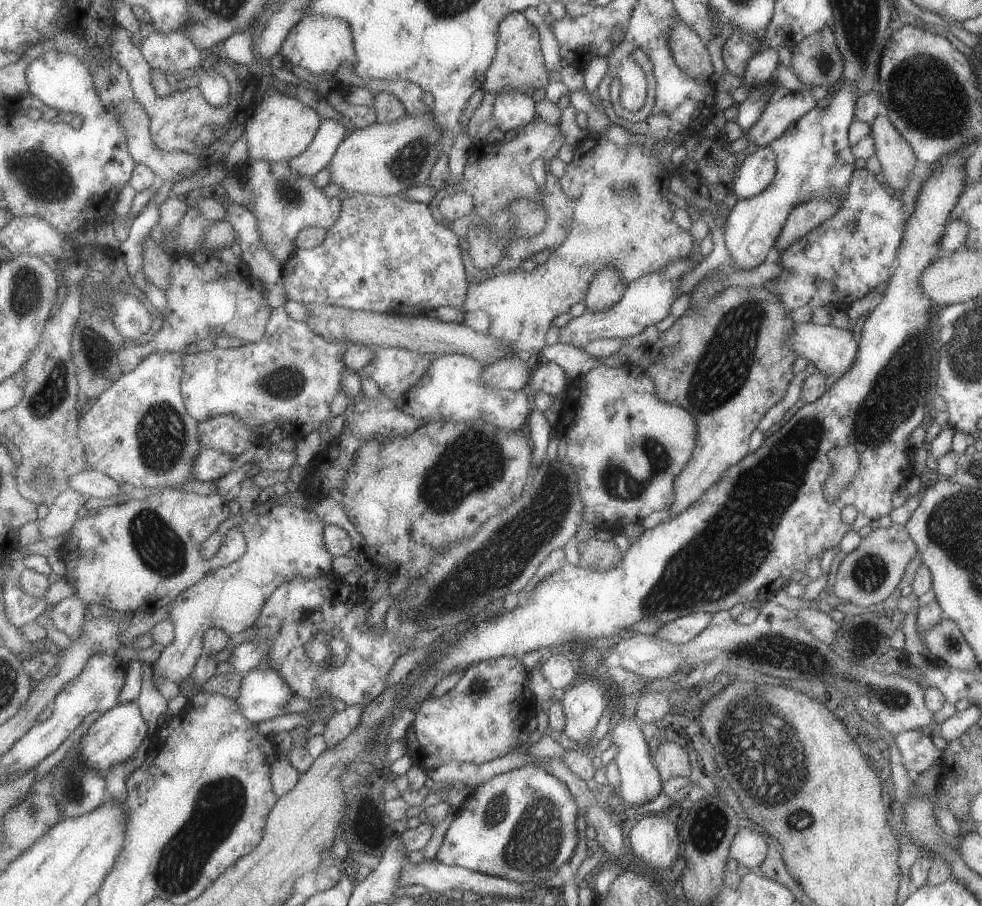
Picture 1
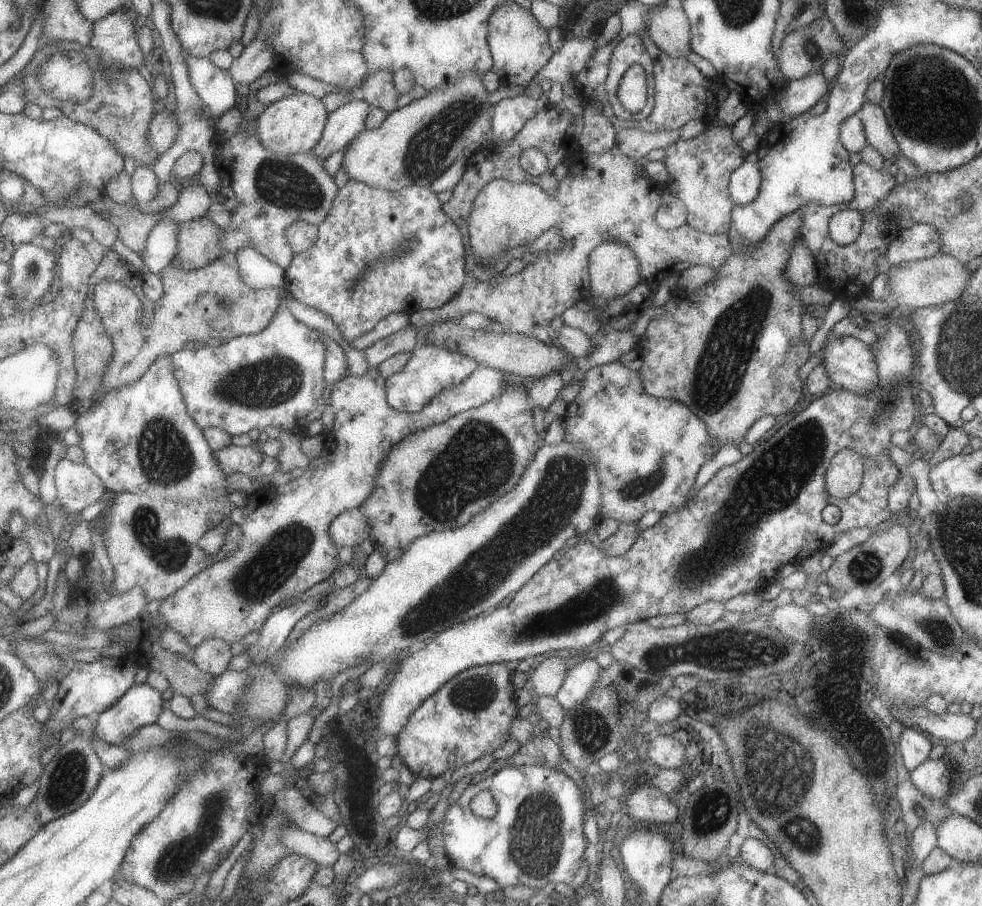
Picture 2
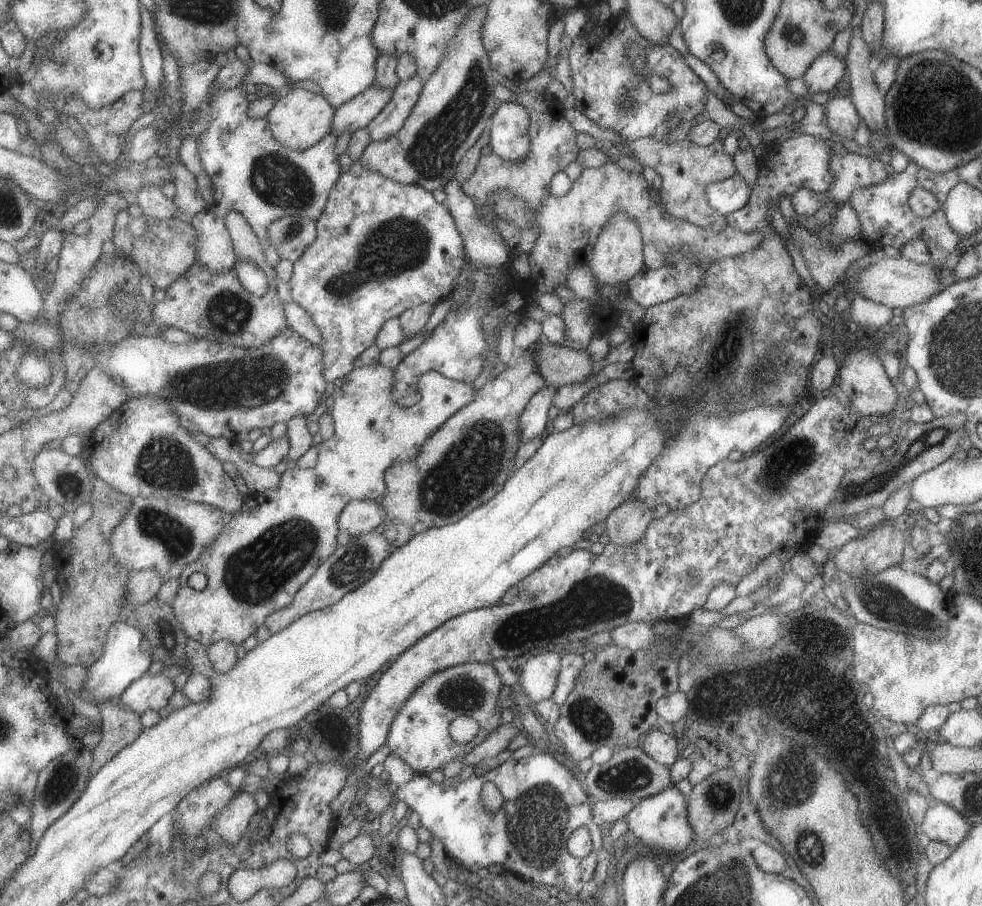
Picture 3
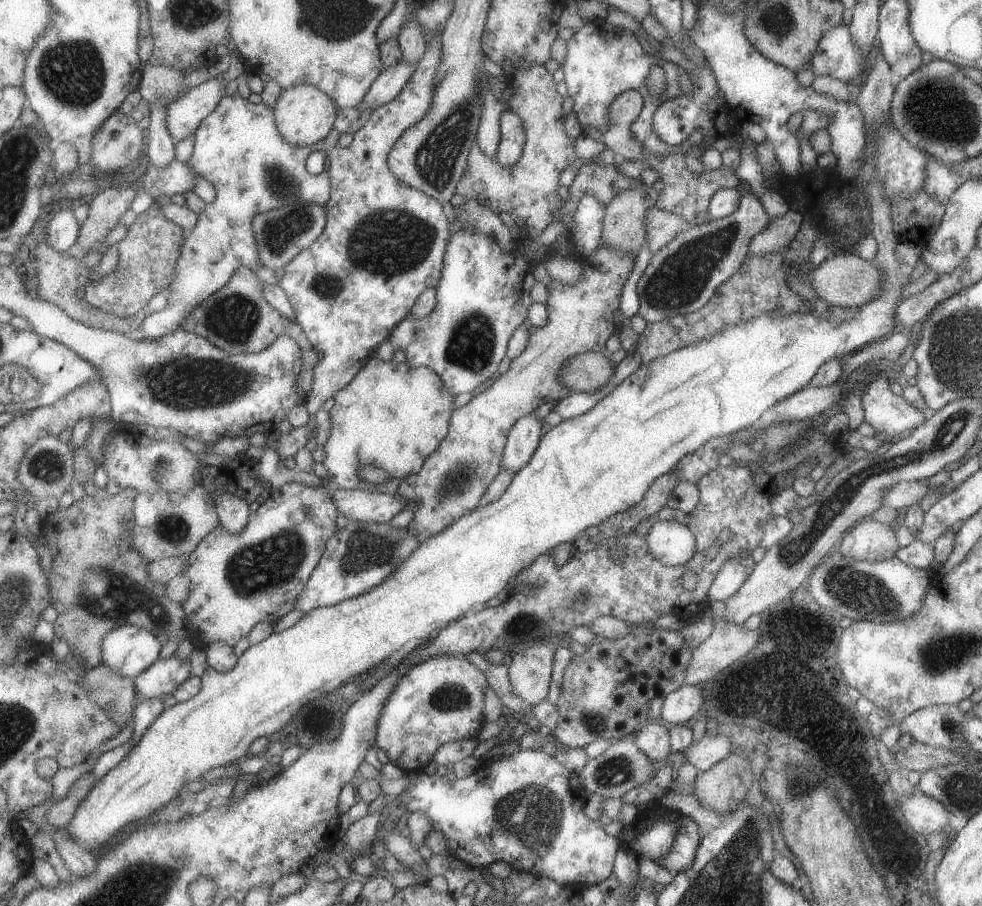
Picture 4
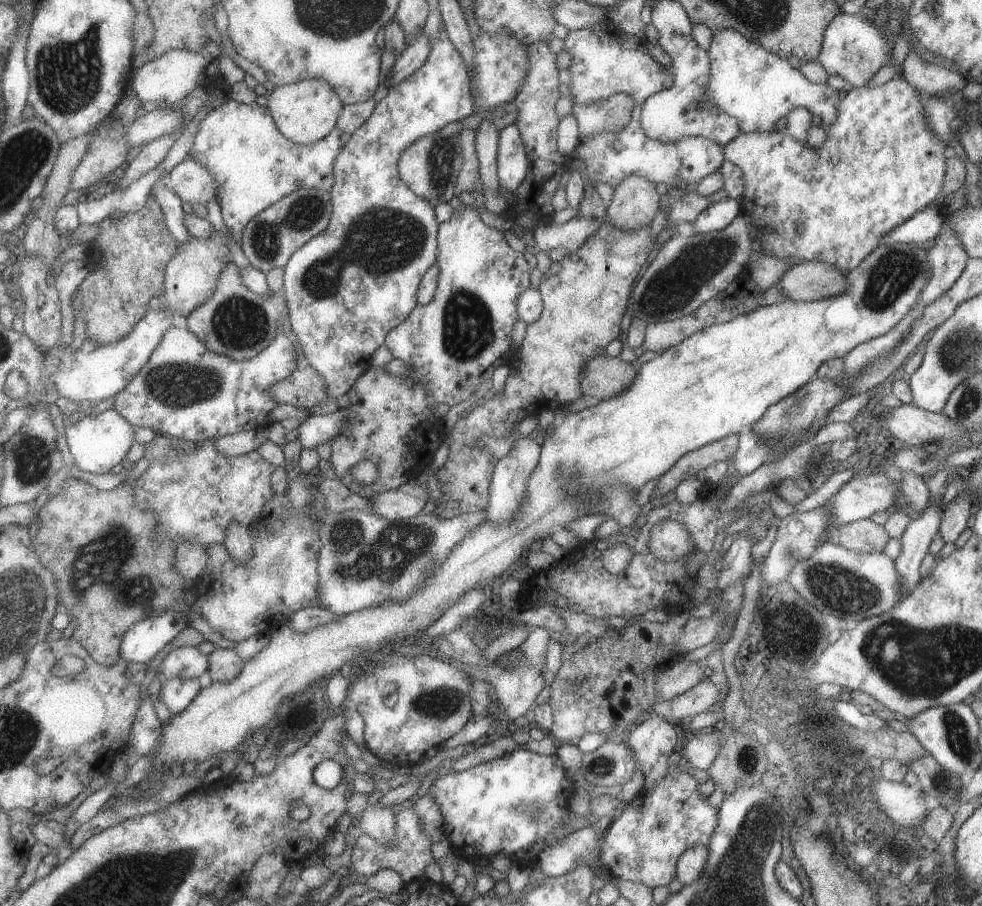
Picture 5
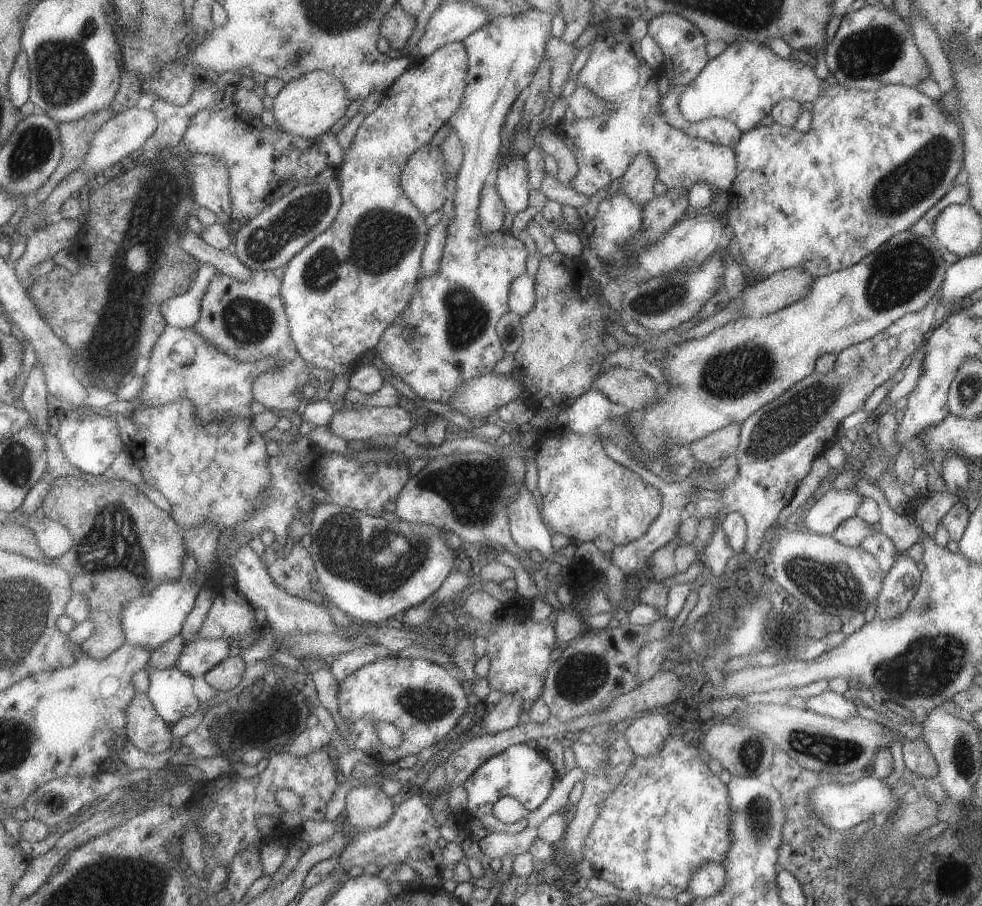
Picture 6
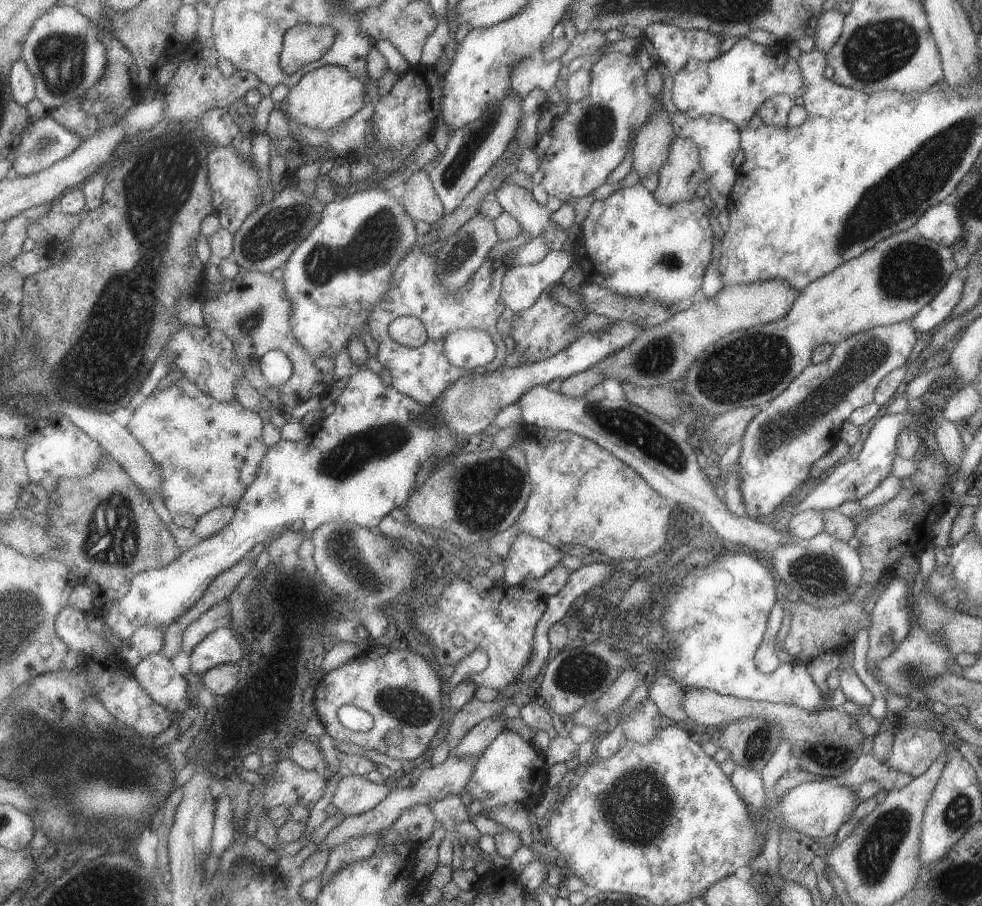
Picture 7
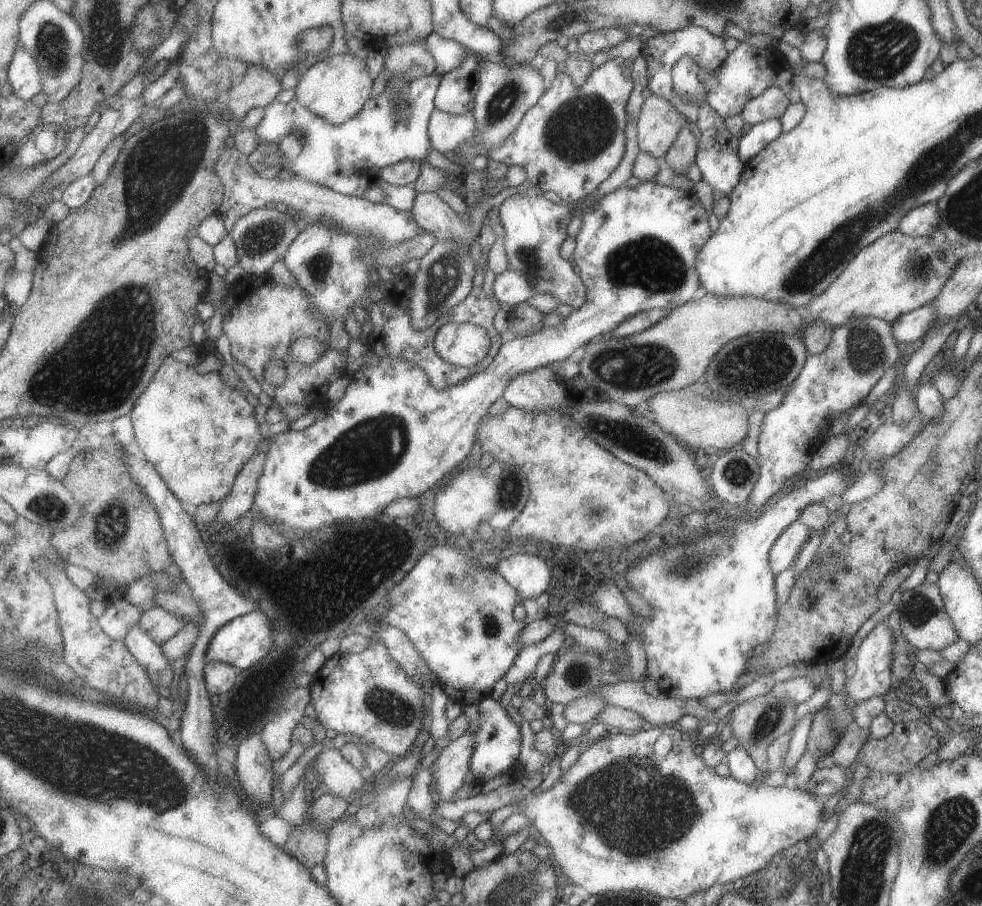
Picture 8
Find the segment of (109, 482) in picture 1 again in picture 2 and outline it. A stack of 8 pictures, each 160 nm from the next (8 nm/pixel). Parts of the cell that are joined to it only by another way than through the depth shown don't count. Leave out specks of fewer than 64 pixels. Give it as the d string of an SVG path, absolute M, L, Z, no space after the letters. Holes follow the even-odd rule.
M61 459L54 464L54 467L57 488L56 500L68 513L85 510L87 506L91 506L97 500L103 499L108 492L103 479L86 462L76 464L71 460Z

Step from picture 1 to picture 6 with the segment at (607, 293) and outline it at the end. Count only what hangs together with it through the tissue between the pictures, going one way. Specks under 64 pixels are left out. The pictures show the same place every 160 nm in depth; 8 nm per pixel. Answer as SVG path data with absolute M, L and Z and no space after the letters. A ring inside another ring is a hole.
M645 153L638 154L621 175L620 188L634 205L646 205L656 195L653 184L657 182L655 165Z

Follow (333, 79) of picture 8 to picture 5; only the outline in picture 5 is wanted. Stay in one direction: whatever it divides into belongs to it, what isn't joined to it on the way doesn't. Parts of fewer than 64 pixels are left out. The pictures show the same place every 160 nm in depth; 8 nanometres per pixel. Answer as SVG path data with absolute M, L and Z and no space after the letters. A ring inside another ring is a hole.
M307 79L276 87L267 99L267 106L272 110L280 131L289 140L302 145L310 145L327 138L337 127L345 105L332 84L323 79Z

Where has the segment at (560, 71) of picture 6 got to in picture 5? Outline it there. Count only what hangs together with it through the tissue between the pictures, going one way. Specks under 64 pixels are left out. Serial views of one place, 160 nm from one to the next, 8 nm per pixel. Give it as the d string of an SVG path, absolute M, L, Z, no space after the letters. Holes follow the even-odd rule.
M541 41L525 47L525 54L528 67L519 92L513 97L511 104L516 113L514 122L517 125L528 160L528 171L514 193L506 191L501 186L498 191L500 195L504 196L508 206L506 212L503 212L502 218L515 222L521 213L529 213L539 224L551 222L553 214L556 212L551 205L551 197L560 186L561 174L569 170L571 156L558 153L556 145L556 130L560 118L555 113L554 103L560 97L557 91L560 82L559 70L555 67L555 56L549 52L547 44Z

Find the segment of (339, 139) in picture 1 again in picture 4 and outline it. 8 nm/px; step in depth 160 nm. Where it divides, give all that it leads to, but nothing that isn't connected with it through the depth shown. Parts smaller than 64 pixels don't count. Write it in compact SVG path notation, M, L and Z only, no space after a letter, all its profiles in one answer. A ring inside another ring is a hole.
M405 61L383 68L379 78L372 83L367 94L365 94L361 103L361 110L369 108L369 110L374 111L376 108L391 102L410 79L414 68Z

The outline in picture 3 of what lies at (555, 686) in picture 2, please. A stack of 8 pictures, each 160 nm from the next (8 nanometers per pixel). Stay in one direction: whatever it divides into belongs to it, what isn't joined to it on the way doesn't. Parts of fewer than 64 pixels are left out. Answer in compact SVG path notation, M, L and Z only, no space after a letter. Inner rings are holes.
M547 651L530 656L520 668L518 684L533 702L551 698L560 669L558 653Z

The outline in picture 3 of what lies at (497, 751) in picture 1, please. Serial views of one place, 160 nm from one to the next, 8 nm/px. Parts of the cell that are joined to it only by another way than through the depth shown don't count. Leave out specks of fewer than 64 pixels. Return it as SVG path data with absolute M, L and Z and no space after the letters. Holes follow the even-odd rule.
M463 663L434 672L420 684L420 687L416 688L416 691L413 691L413 694L397 711L395 719L392 720L386 740L390 752L401 757L401 760L404 760L417 775L428 775L437 768L442 770L446 763L460 757L463 758L501 724L502 708L497 702L498 694L502 690L501 685L499 675L491 663ZM459 715L469 715L469 718L473 718L475 722L479 723L479 732L469 742L462 745L453 742L448 733L449 723Z

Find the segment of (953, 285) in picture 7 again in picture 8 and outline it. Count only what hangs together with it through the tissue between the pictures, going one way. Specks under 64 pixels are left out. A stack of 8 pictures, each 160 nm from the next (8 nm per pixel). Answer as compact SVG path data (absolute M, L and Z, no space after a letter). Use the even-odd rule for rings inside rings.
M925 303L915 310L902 314L897 320L894 320L890 327L893 336L900 345L912 343L922 338L926 330L932 324L934 318L934 308L931 303Z

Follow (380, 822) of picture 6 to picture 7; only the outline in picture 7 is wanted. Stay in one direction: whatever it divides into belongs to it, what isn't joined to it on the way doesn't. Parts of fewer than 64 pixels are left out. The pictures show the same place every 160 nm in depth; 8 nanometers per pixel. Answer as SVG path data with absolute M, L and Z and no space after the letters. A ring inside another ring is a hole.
M347 775L337 784L332 802L344 816L360 815L381 802L391 790L359 775Z

